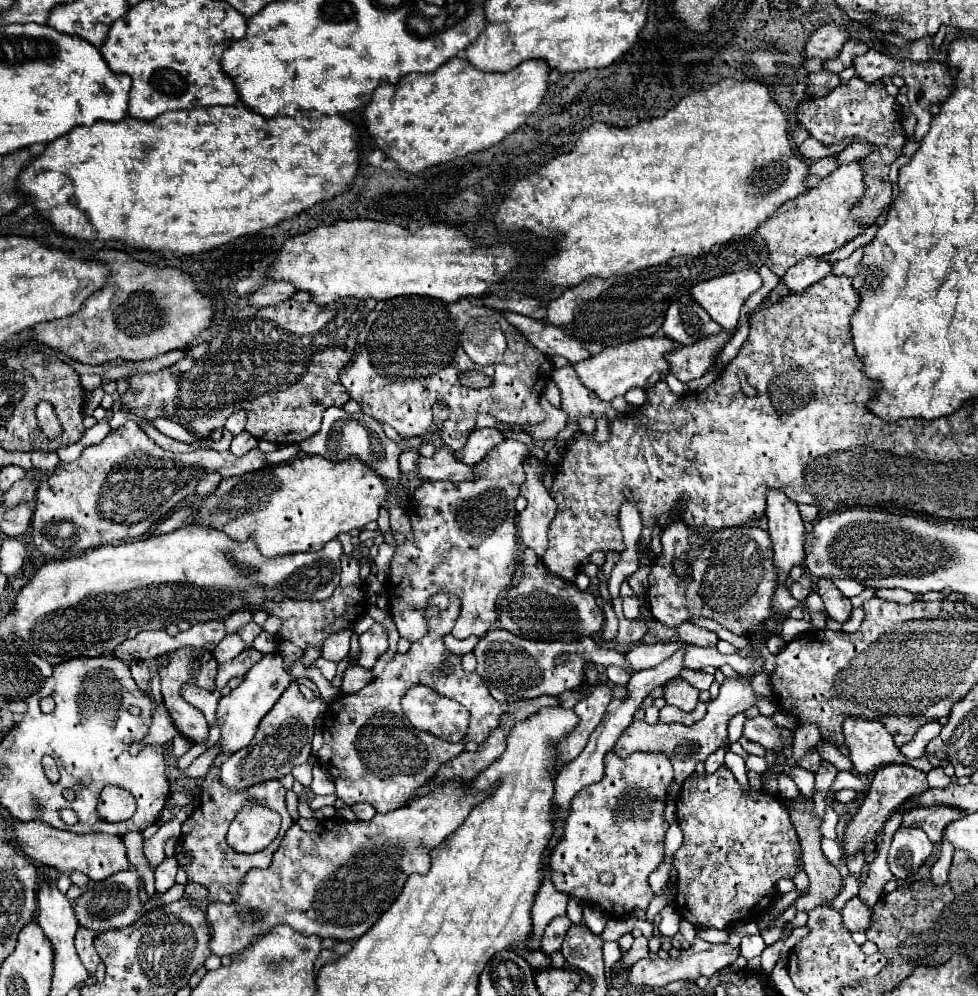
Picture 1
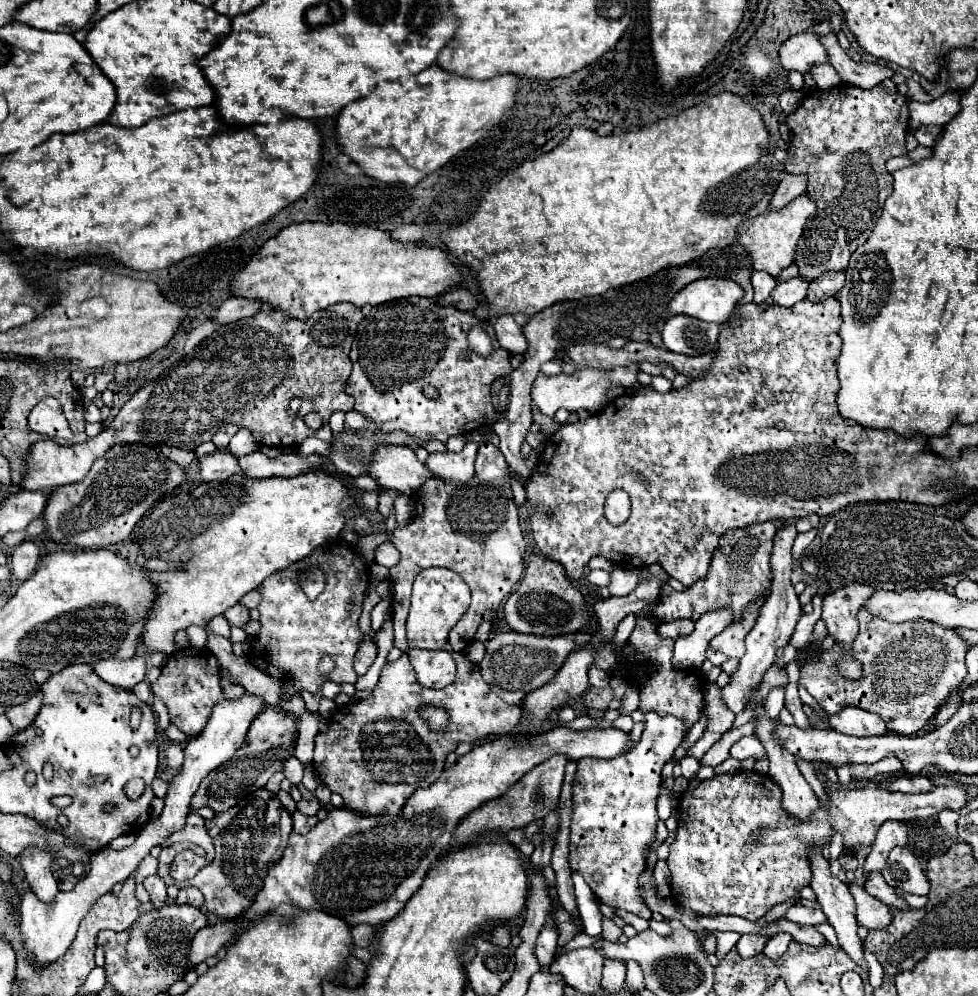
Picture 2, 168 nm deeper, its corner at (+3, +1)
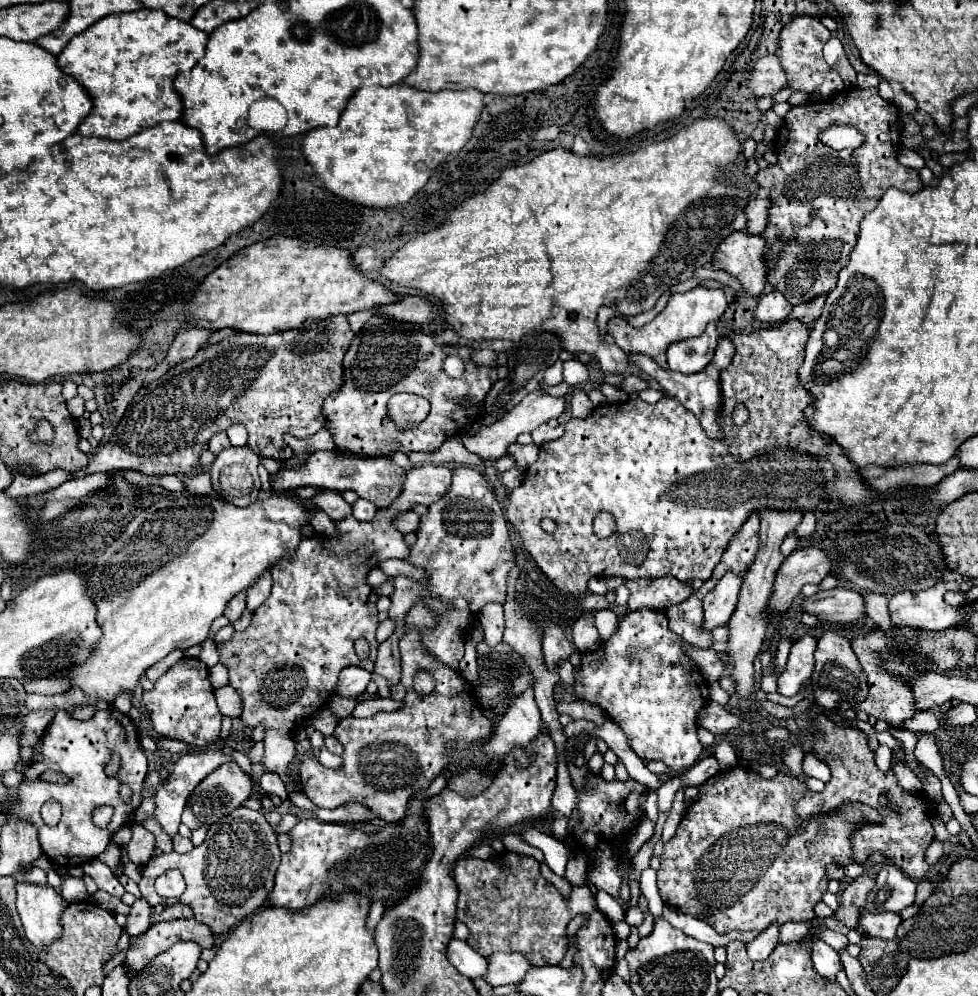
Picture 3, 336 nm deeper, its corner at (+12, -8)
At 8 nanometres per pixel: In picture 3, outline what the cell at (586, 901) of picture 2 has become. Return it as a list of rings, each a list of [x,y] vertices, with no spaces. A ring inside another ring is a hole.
[[[534,826],[520,830],[520,836],[522,836],[522,840],[526,844],[532,844],[532,846],[536,846],[536,848],[540,848],[544,852],[546,864],[548,864],[548,868],[554,874],[564,876],[564,870],[566,870],[566,862],[570,858],[570,852],[566,850],[566,846],[562,842],[554,840],[552,836],[546,836],[546,834],[538,832]]]

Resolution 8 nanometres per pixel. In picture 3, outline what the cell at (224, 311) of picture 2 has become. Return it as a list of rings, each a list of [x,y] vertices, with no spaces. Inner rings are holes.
[[[190,328],[180,332],[172,342],[172,346],[168,348],[168,354],[166,354],[168,366],[178,366],[180,362],[190,360],[210,336],[212,336],[210,330],[200,330],[200,328]]]

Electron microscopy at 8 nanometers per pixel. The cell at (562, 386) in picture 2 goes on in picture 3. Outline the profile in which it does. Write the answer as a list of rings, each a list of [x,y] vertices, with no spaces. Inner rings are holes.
[[[534,390],[518,406],[514,406],[510,412],[506,412],[492,426],[480,426],[480,430],[474,436],[464,436],[462,438],[462,444],[468,448],[468,452],[478,454],[482,460],[498,460],[498,458],[504,456],[506,448],[512,442],[516,442],[516,438],[522,432],[532,432],[534,428],[538,428],[540,424],[548,422],[550,418],[558,418],[562,412],[564,412],[564,398],[554,398],[554,396],[544,394],[542,390]]]

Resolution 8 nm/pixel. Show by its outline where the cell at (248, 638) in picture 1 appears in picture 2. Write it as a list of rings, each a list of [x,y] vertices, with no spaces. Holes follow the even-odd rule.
[[[241,603],[233,605],[231,609],[227,609],[227,611],[223,613],[223,617],[229,621],[229,625],[233,625],[233,627],[241,627],[241,629],[249,623],[249,611],[247,611]]]

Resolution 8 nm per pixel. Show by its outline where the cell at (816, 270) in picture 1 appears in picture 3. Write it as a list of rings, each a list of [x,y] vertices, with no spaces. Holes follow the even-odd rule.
[[[774,290],[768,294],[760,294],[754,318],[764,324],[778,324],[790,314],[790,310],[792,310],[790,302],[786,302],[786,298],[782,298],[782,294]]]

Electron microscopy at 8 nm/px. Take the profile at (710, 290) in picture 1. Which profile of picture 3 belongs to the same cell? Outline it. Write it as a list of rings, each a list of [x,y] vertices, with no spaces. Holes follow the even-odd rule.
[[[694,288],[684,294],[672,294],[666,308],[648,324],[642,328],[630,326],[624,318],[614,316],[608,320],[608,334],[614,336],[614,342],[628,354],[646,354],[650,356],[658,366],[666,368],[666,350],[670,344],[686,338],[696,338],[706,330],[708,322],[718,320],[726,310],[726,296],[722,290],[710,290],[710,288]]]

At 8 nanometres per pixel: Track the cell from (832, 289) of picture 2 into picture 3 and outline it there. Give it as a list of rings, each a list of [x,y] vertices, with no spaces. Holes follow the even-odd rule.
[[[820,296],[820,298],[814,298],[812,302],[806,302],[806,304],[798,304],[798,306],[794,306],[792,312],[788,314],[788,320],[798,320],[798,322],[810,326],[810,324],[818,318],[818,314],[822,312],[822,308],[824,308],[824,300],[826,300],[826,298]]]

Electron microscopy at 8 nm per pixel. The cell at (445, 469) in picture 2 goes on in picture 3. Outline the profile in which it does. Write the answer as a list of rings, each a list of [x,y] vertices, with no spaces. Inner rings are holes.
[[[418,466],[406,472],[406,482],[402,488],[402,494],[396,498],[394,504],[388,508],[378,510],[376,518],[370,522],[360,522],[354,516],[346,516],[336,522],[338,536],[326,538],[326,536],[312,536],[304,538],[298,544],[298,550],[294,552],[294,558],[286,562],[286,558],[280,558],[272,566],[272,594],[268,600],[254,612],[250,626],[244,632],[234,632],[230,640],[218,646],[220,662],[230,672],[230,686],[242,696],[242,724],[248,730],[254,730],[258,724],[264,726],[264,758],[262,766],[268,772],[280,774],[282,781],[287,784],[291,779],[289,776],[290,764],[296,756],[292,736],[308,718],[314,718],[320,708],[328,702],[332,696],[336,682],[342,668],[346,666],[360,666],[368,672],[374,670],[376,662],[376,628],[378,628],[378,610],[376,604],[368,602],[372,586],[366,582],[366,576],[372,568],[376,568],[380,562],[388,558],[406,558],[410,554],[410,546],[404,542],[404,534],[394,528],[394,520],[402,514],[412,510],[416,504],[430,506],[438,498],[442,498],[452,480],[452,470],[446,466]],[[358,638],[366,638],[370,644],[370,658],[360,660],[354,654],[354,642]]]

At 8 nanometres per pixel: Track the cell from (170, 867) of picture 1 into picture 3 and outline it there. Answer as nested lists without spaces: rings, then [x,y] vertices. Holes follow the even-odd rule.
[[[140,898],[134,902],[130,914],[128,914],[128,920],[126,920],[126,926],[122,928],[130,938],[136,938],[136,934],[144,934],[146,928],[150,928],[150,904]]]

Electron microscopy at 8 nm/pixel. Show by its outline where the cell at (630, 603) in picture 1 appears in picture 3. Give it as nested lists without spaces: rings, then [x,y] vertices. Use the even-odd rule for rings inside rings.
[[[602,610],[602,612],[596,612],[594,616],[596,616],[596,628],[600,632],[600,638],[608,640],[618,626],[618,616],[612,610]]]

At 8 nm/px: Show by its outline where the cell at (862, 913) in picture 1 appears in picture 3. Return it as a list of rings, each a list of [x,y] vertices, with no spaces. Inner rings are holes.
[[[860,912],[860,924],[866,930],[866,936],[878,936],[884,940],[892,940],[896,936],[896,928],[900,926],[902,918],[900,914],[870,914],[870,912]]]

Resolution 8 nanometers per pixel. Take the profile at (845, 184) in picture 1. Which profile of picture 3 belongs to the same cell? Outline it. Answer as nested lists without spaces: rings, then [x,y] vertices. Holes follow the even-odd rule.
[[[734,232],[724,238],[716,248],[714,264],[718,270],[724,270],[726,274],[734,276],[748,294],[760,296],[766,286],[766,264],[762,248],[762,236]]]

